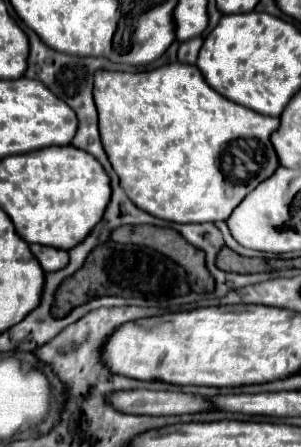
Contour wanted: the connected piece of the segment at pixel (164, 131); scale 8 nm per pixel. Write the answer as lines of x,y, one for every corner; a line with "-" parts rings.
165,64
149,72
95,72
99,132
109,162
131,202
155,218
189,224
227,220
235,206
279,168
271,134
279,118
257,114
215,92
197,66

